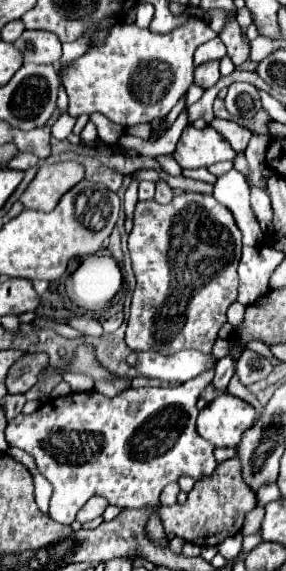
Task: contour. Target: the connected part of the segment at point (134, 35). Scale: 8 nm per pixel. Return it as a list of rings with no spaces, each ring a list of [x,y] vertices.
[[[189,21],[167,35],[151,33],[135,23],[115,25],[103,47],[89,49],[63,69],[63,85],[69,95],[67,113],[73,117],[103,113],[123,127],[165,117],[193,83],[195,49],[213,37],[217,37],[217,33],[213,33],[205,21]]]

